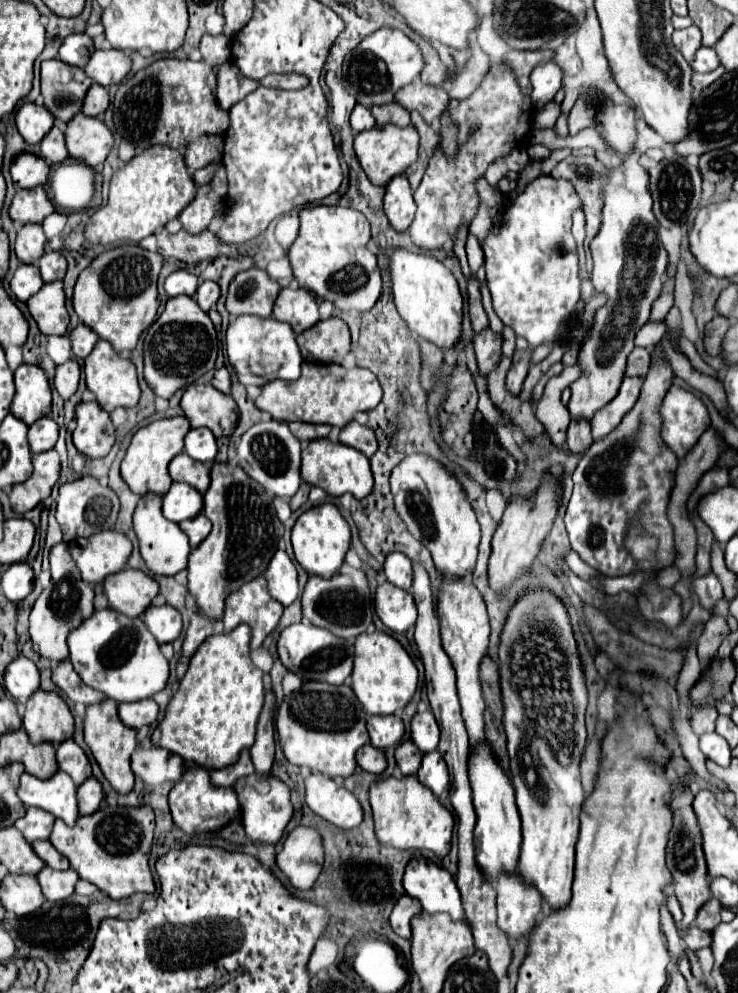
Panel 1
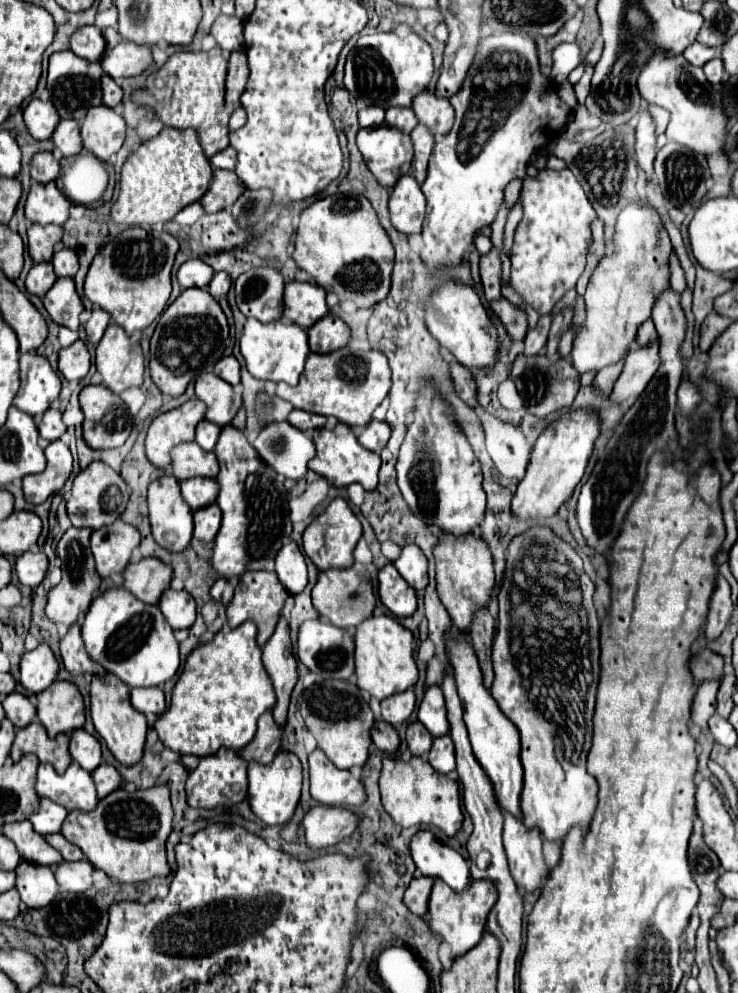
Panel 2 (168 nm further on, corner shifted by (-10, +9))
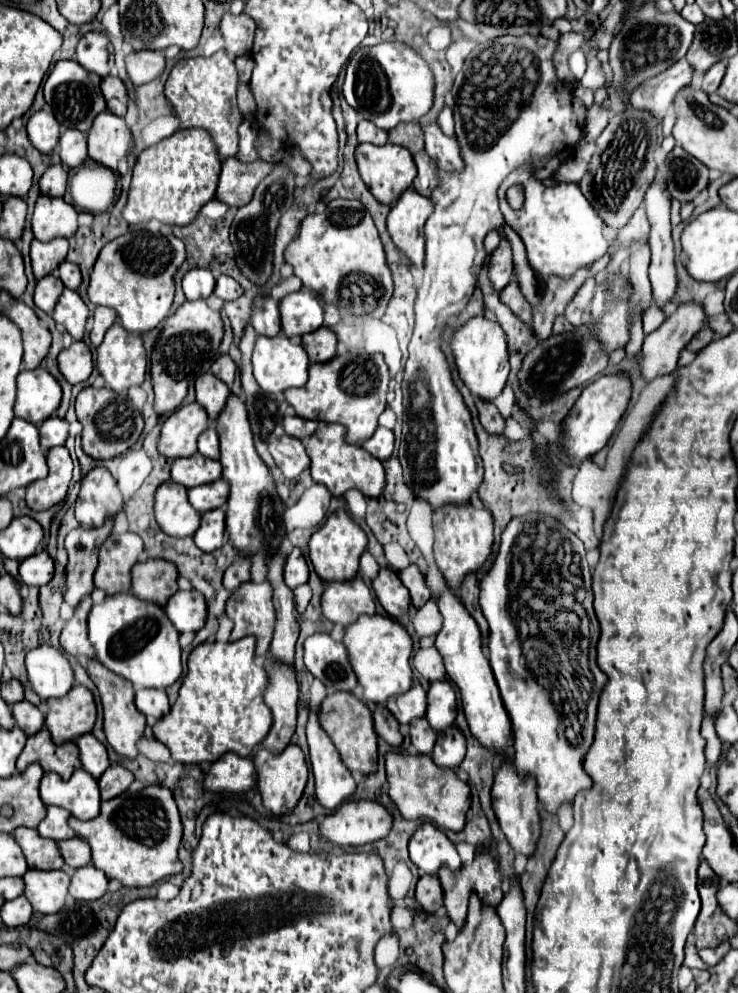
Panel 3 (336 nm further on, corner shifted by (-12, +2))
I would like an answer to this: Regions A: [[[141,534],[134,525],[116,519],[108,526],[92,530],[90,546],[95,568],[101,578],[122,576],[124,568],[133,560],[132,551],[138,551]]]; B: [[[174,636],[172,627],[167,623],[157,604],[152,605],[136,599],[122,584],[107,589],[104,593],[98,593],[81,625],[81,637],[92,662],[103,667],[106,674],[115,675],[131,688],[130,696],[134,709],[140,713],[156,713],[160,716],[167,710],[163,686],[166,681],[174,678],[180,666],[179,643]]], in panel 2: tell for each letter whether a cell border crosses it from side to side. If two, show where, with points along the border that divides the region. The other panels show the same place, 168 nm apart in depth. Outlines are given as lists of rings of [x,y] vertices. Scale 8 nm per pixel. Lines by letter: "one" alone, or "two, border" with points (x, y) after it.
A: one
B: two, border (131, 688), (147, 686), (160, 686), (162, 688)

